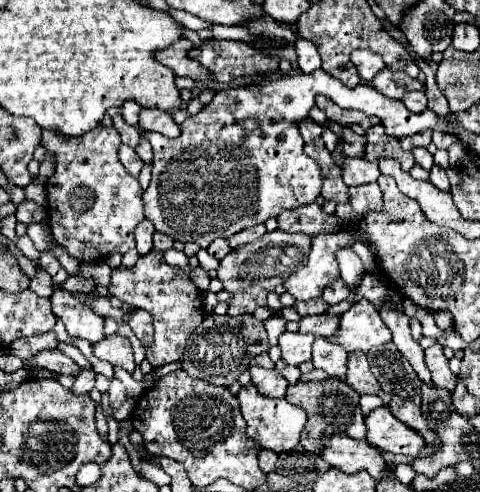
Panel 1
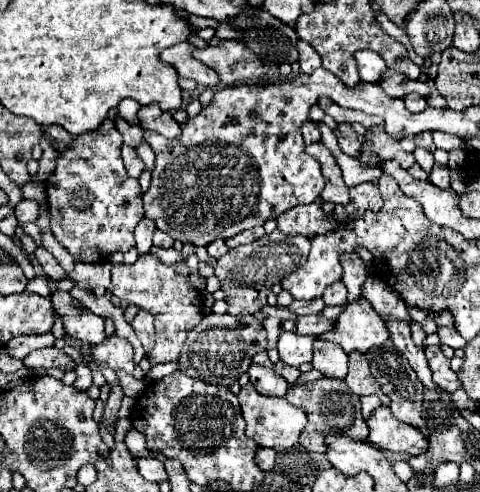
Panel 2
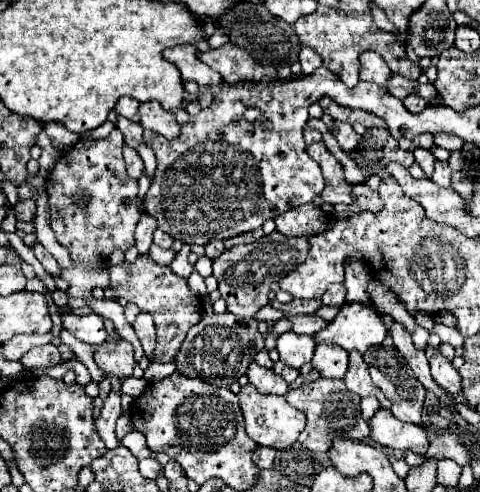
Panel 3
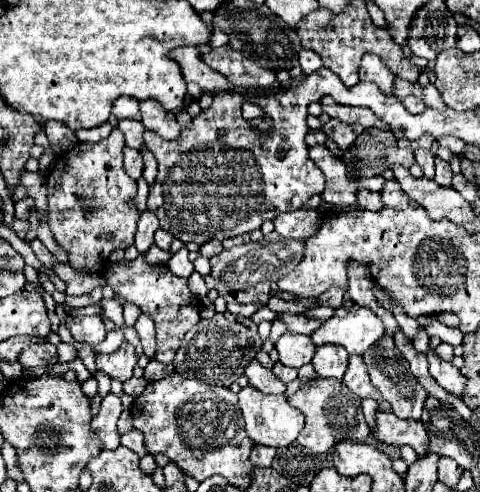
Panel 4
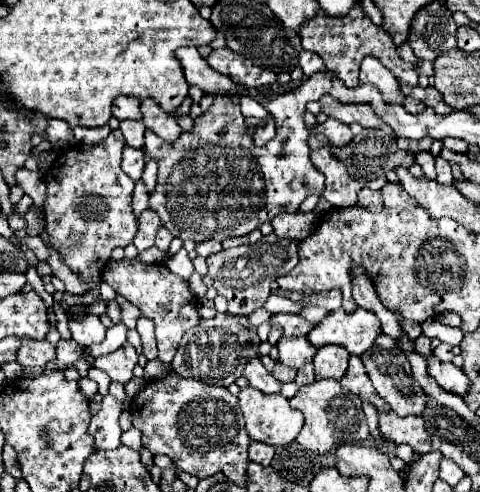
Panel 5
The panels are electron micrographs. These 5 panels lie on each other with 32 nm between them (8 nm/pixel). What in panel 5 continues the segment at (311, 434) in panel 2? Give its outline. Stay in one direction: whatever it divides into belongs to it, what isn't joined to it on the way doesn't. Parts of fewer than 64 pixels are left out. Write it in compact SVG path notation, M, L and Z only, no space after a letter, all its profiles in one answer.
M316 380L296 392L290 406L304 414L304 428L296 436L298 444L314 454L328 454L340 444L362 444L368 440L368 426L362 410L362 400L344 390L336 380Z

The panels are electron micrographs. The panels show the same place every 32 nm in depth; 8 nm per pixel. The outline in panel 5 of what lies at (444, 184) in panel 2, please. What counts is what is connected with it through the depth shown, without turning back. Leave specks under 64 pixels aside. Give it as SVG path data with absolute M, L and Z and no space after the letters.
M436 158L436 172L438 172L438 178L436 182L440 184L452 184L454 178L452 178L452 170L450 170L450 162L444 160L444 158Z

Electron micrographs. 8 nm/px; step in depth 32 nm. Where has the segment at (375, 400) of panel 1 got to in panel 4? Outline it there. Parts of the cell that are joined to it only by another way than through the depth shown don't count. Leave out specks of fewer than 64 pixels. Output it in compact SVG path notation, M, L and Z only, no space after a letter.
M362 400L362 410L364 410L364 416L366 416L366 422L374 430L376 428L376 412L378 412L376 402L374 400Z

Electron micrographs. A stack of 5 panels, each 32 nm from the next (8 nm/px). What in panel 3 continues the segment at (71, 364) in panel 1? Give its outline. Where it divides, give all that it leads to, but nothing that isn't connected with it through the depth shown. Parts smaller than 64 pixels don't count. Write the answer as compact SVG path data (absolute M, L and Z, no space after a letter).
M44 344L44 346L36 346L30 348L22 358L20 358L22 366L32 370L32 368L48 368L48 366L56 366L60 364L60 352L54 344Z

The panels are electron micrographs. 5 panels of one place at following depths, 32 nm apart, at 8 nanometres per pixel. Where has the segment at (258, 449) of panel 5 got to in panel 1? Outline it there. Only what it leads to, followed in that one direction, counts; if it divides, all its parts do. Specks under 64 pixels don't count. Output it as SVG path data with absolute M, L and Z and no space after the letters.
M260 450L260 454L258 454L260 468L262 468L264 472L272 472L272 470L276 468L276 458L278 458L278 454L272 452L272 450Z

